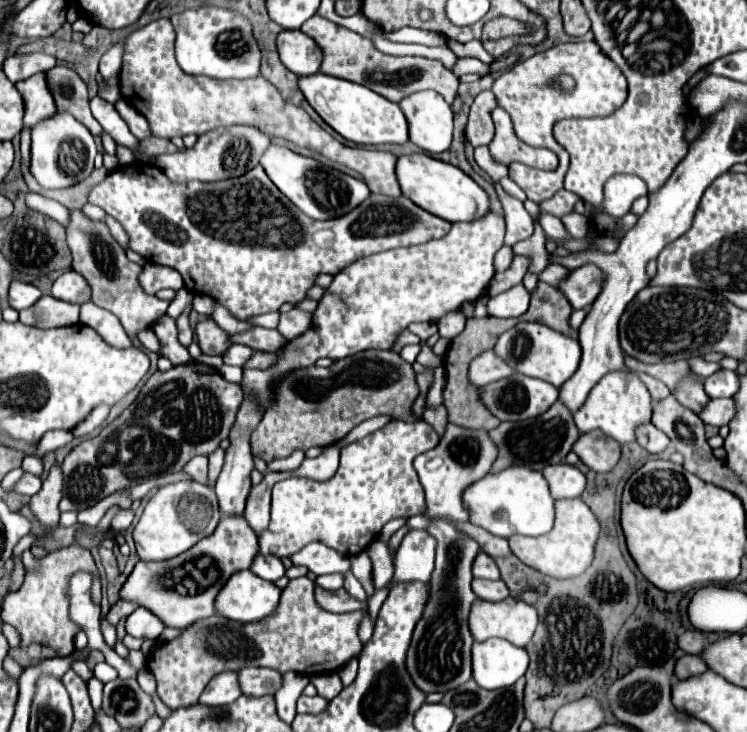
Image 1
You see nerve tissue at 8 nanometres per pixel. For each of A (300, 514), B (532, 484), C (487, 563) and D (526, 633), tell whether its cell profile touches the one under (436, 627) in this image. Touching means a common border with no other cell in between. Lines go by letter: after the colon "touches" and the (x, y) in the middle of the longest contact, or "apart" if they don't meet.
A: touches (417, 473)
B: touches (466, 490)
C: touches (473, 563)
D: touches (468, 621)

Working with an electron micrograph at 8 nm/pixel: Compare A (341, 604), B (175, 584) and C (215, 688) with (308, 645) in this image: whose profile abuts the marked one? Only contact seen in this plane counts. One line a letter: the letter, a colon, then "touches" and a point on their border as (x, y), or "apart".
A: touches (330, 610)
B: touches (199, 621)
C: touches (214, 676)

